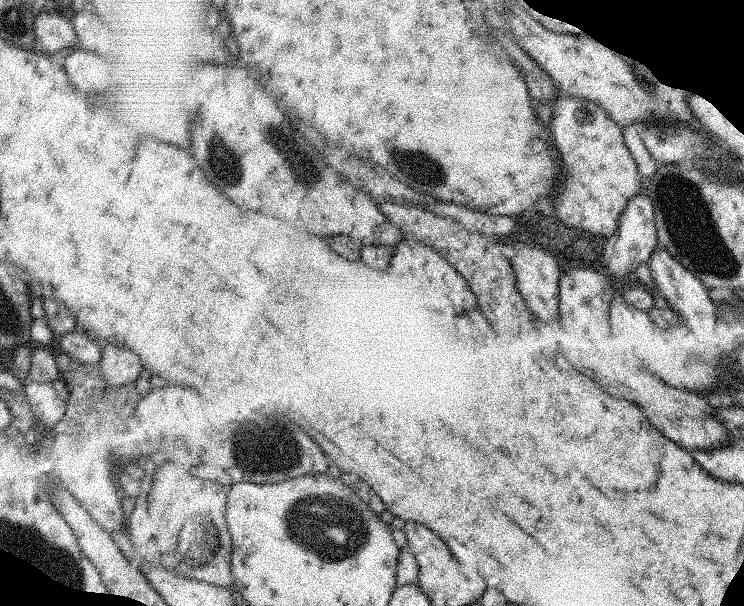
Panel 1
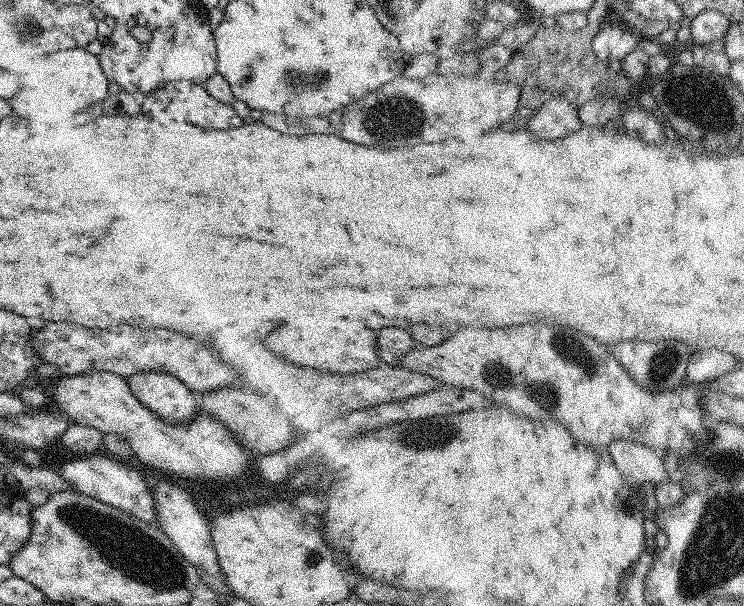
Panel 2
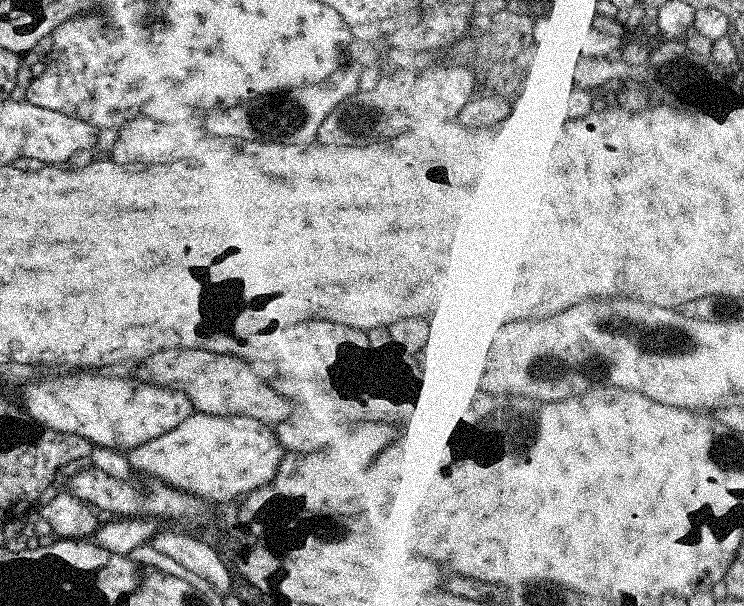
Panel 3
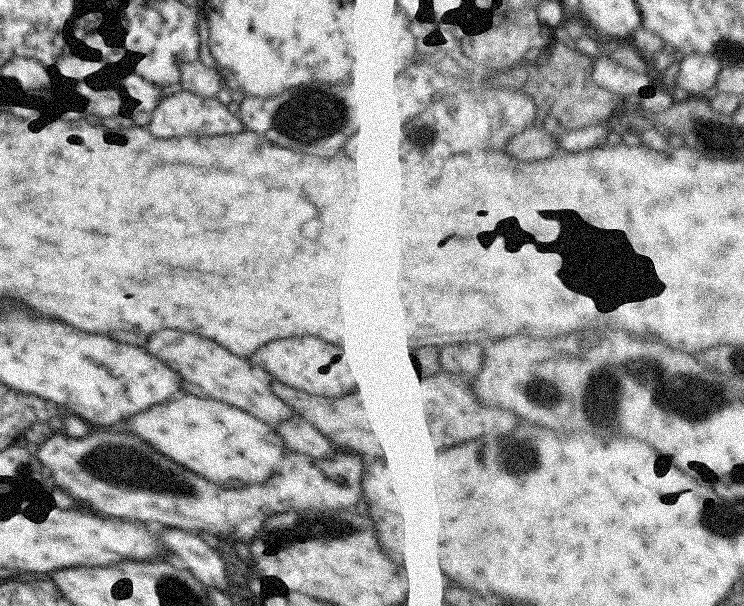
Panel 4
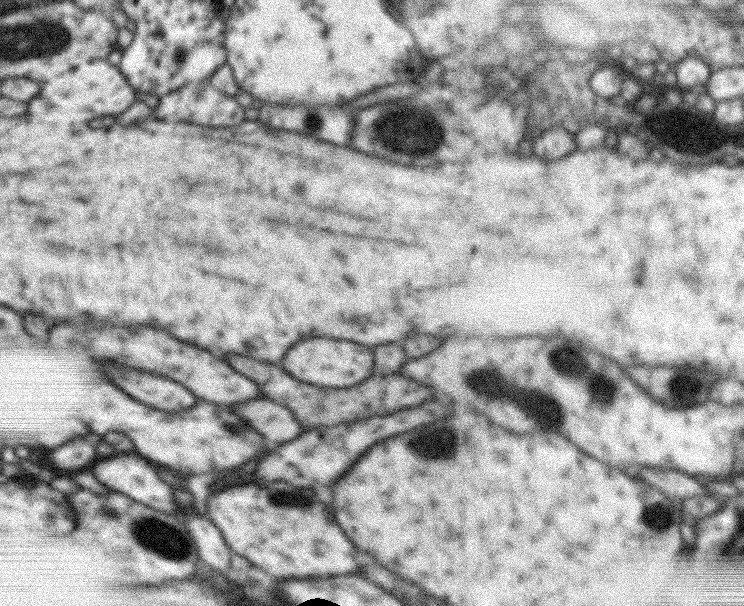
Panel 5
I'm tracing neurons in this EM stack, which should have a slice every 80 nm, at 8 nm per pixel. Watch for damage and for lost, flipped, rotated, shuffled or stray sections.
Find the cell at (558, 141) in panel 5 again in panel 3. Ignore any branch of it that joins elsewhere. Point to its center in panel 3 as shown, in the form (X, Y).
(487, 111)

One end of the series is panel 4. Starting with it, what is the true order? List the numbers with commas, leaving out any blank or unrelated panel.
4, 3, 5, 2, 1

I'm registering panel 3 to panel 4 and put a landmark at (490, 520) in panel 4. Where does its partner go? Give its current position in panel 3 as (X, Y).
(507, 503)

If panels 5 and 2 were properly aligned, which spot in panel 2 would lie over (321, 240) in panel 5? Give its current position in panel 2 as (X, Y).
(333, 221)

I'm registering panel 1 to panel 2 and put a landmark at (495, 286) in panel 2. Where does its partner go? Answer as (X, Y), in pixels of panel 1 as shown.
(254, 254)

